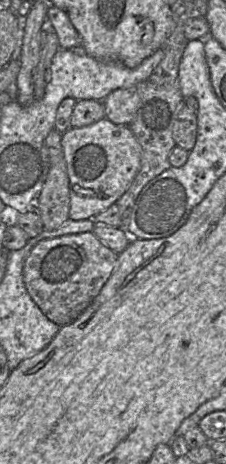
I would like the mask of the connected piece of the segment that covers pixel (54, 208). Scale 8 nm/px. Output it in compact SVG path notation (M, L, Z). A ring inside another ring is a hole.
M53 129L45 139L50 169L43 188L36 199L44 229L55 230L69 218L70 185L61 145L62 133Z

